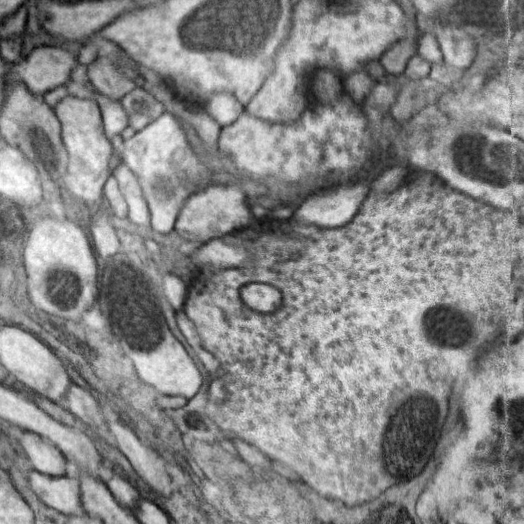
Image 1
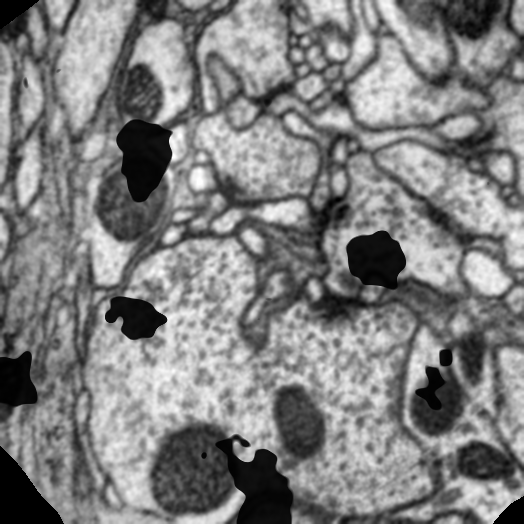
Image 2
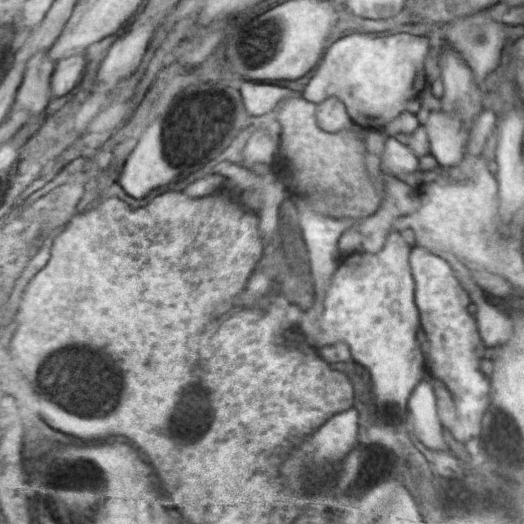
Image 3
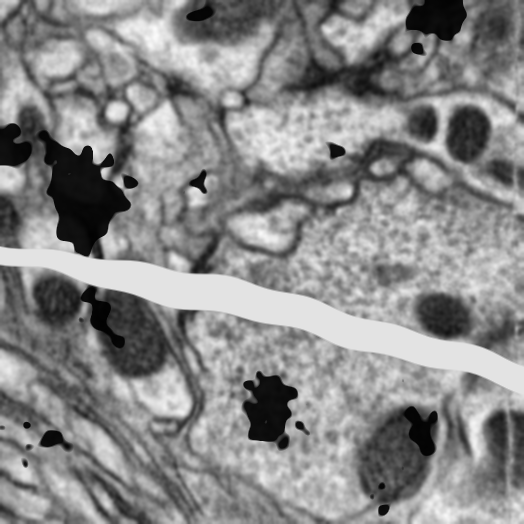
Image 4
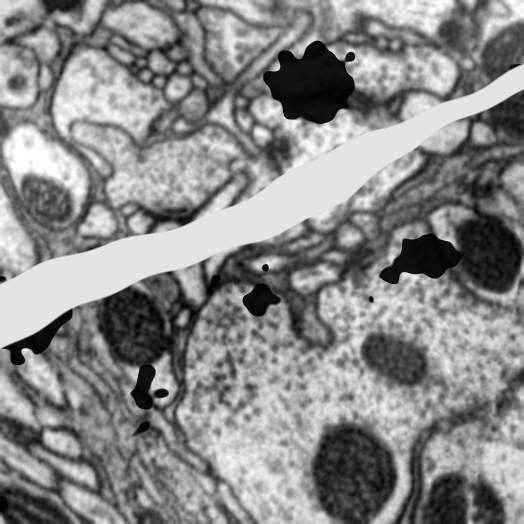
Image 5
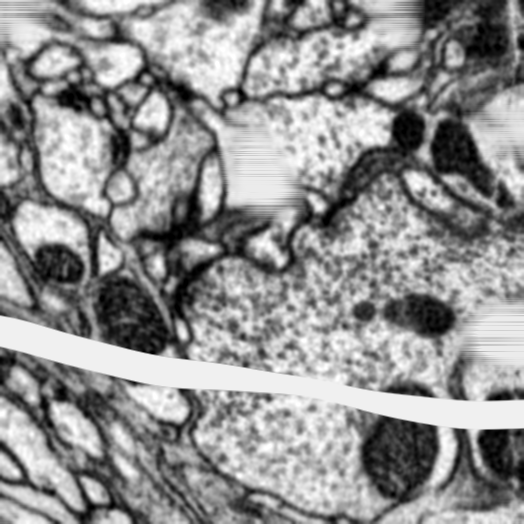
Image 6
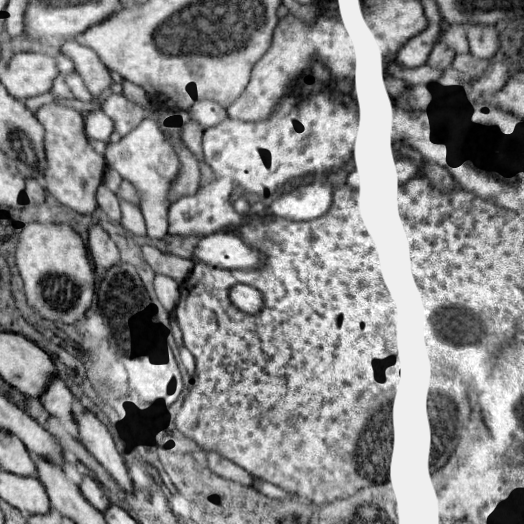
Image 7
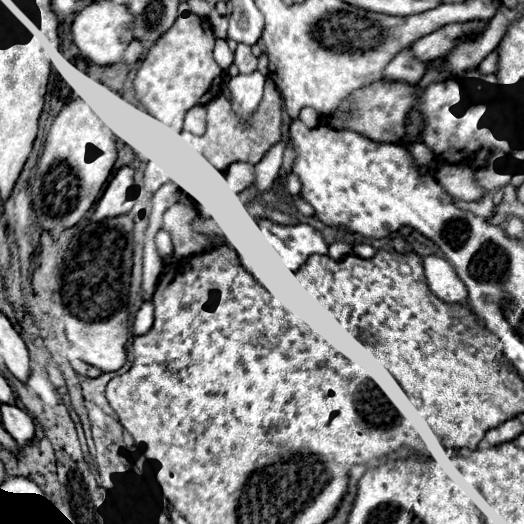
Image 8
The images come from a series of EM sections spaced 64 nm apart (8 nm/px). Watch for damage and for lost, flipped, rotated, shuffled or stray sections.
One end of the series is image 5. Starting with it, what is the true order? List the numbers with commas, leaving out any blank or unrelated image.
5, 2, 3, 6, 8, 4, 7, 1

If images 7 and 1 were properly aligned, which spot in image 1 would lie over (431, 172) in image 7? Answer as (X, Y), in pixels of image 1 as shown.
(419, 179)

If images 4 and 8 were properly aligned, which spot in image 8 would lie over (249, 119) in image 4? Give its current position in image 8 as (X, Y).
(311, 141)

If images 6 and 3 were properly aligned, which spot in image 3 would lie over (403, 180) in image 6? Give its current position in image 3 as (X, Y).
(345, 408)

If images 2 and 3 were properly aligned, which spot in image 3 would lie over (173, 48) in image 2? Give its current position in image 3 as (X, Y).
(319, 27)

